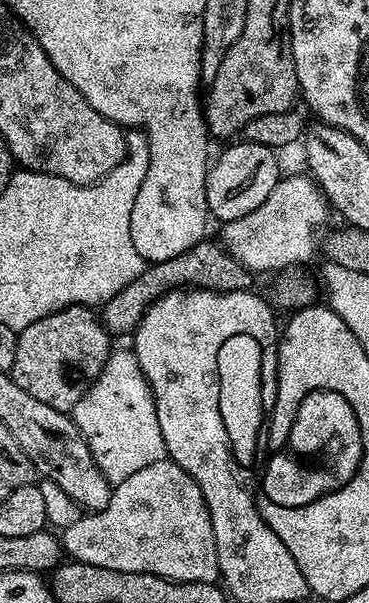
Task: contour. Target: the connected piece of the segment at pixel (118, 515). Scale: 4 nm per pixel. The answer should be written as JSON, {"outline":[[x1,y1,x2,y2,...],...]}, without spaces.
{"outline":[[162,460,147,464,147,468,139,468,135,476,127,476,127,480,116,483,112,487,107,508,86,513,86,518,66,528,63,533,64,553,78,562,118,570,124,574,154,574,173,582,216,583,219,571,215,532,209,505,205,502,205,491,192,473,181,474,181,469,183,466,180,462]]}

